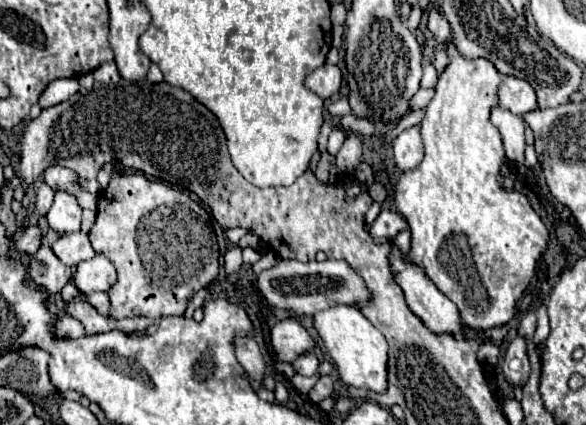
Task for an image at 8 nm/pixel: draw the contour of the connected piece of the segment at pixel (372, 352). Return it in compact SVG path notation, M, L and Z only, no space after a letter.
M338 305L326 311L320 311L314 315L314 325L338 369L338 375L342 381L356 389L366 389L374 393L386 391L388 375L386 375L386 363L388 363L388 343L386 337L372 327L372 323L360 313L356 307Z

